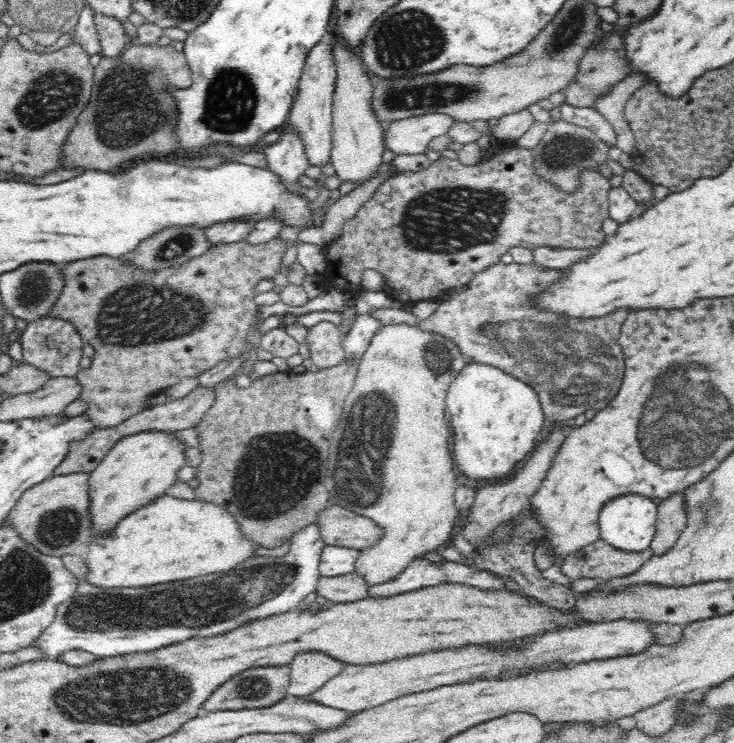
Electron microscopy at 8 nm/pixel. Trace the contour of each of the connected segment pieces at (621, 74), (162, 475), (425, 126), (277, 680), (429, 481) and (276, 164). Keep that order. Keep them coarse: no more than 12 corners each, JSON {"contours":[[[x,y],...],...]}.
{"contours":[[[609,34],[602,48],[580,60],[565,103],[594,107],[627,78],[623,38]],[[166,431],[119,440],[89,474],[93,538],[167,490],[187,464]],[[430,112],[391,121],[386,148],[424,154],[460,120]],[[258,667],[221,684],[199,714],[271,707],[291,668]],[[381,324],[331,438],[326,484],[398,577],[456,532],[445,400],[466,364]],[[285,129],[262,153],[284,185],[309,167],[302,139]]]}

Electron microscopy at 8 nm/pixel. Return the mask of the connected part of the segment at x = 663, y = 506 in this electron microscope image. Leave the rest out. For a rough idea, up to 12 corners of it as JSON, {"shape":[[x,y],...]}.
{"shape":[[686,495],[658,504],[653,554],[674,547],[687,524]]}

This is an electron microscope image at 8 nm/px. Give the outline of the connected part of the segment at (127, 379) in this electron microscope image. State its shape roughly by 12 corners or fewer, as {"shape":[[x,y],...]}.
{"shape":[[279,236],[65,263],[98,428],[252,349]]}

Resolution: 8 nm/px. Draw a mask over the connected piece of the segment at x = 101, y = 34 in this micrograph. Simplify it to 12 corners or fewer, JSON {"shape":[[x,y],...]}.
{"shape":[[94,11],[102,56],[126,49],[123,21]]}

